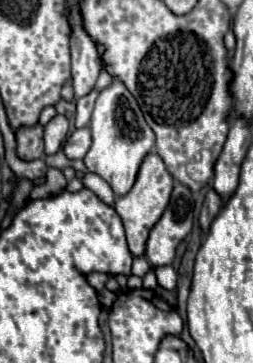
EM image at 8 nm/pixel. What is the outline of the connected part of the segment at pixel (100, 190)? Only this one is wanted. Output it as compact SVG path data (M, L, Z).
M87 173L87 175L83 177L83 183L85 183L85 187L91 189L105 205L113 207L113 203L115 203L115 193L113 193L113 189L111 189L99 175Z

